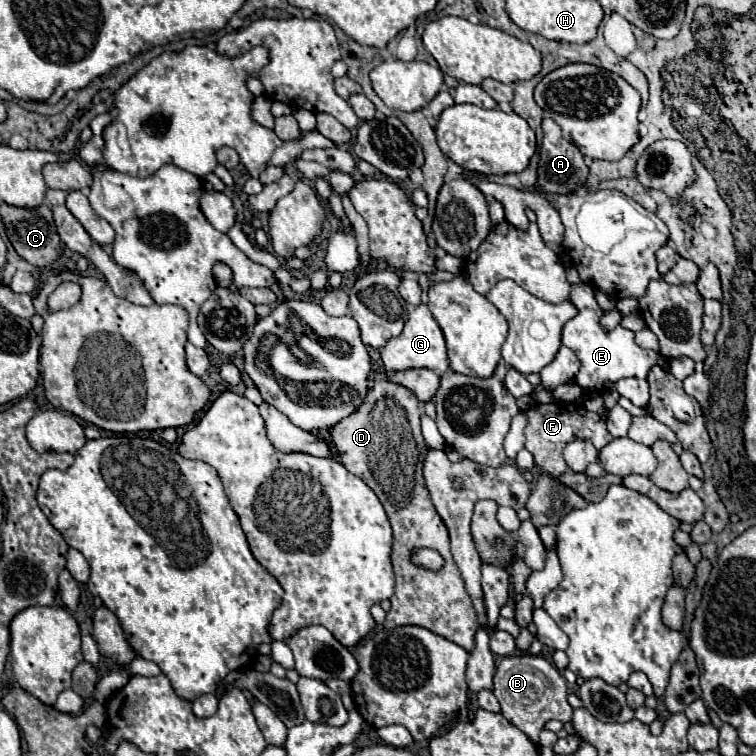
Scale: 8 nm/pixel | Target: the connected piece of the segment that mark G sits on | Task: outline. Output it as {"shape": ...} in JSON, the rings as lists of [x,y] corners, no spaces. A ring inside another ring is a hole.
{"shape":[[[418,305],[418,307],[410,309],[410,317],[408,317],[400,337],[388,341],[386,347],[382,349],[382,363],[384,363],[386,371],[404,371],[404,369],[424,367],[424,369],[434,369],[438,375],[442,375],[450,369],[444,333],[426,305]]]}

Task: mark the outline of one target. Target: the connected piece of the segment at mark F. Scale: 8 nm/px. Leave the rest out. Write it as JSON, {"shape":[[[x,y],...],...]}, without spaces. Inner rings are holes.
{"shape":[[[550,403],[550,405],[534,405],[526,411],[528,425],[526,425],[526,449],[532,453],[534,463],[550,473],[552,477],[560,477],[568,471],[568,465],[562,457],[562,449],[568,441],[587,439],[598,451],[606,446],[613,437],[607,431],[606,423],[594,412],[586,411],[578,403]]]}

